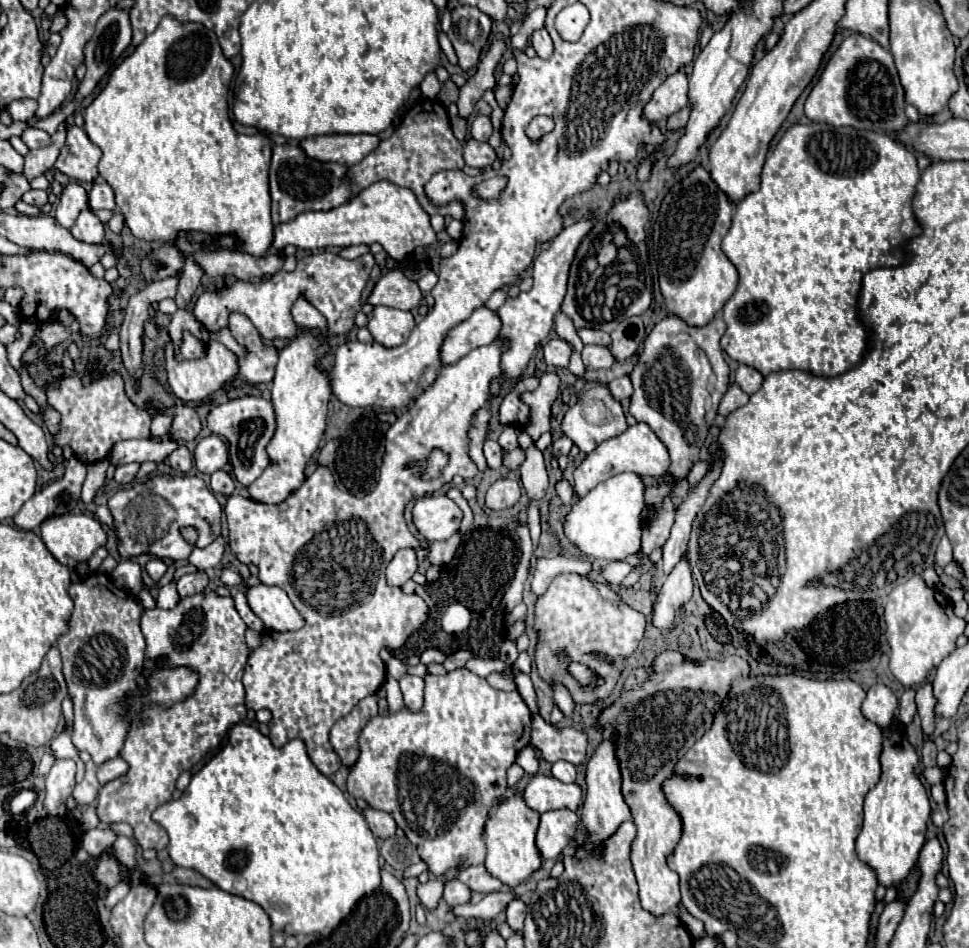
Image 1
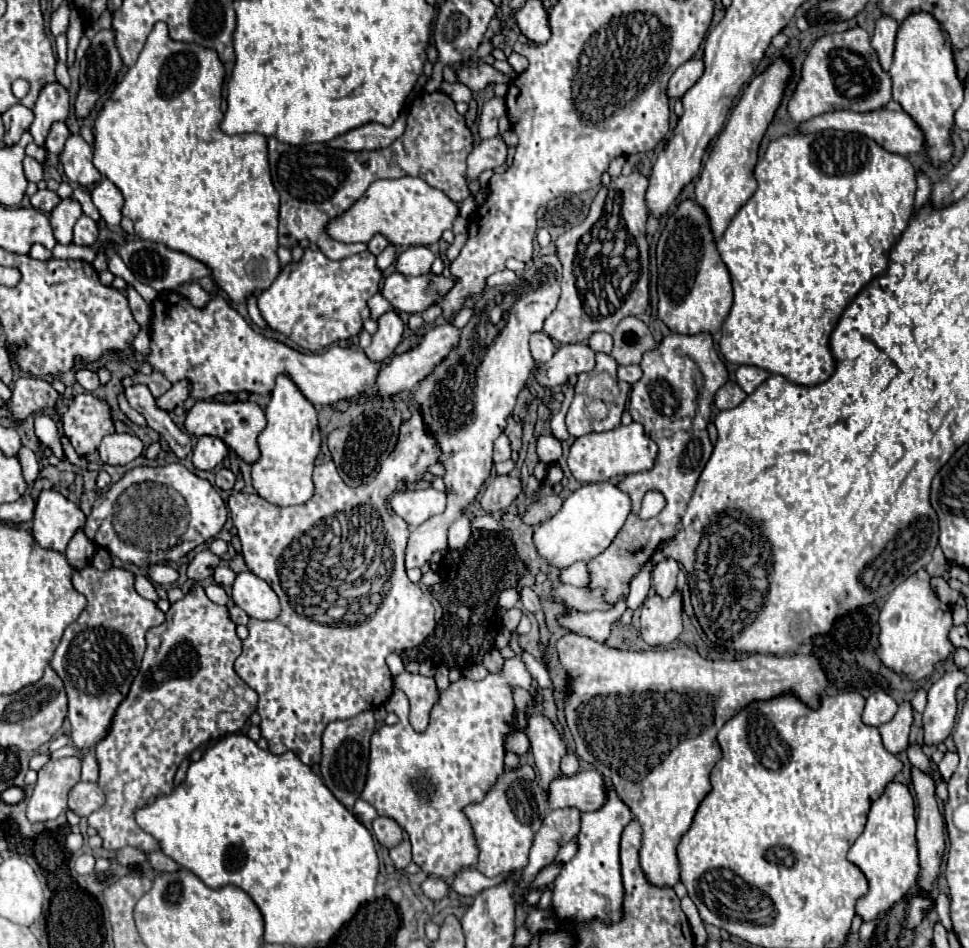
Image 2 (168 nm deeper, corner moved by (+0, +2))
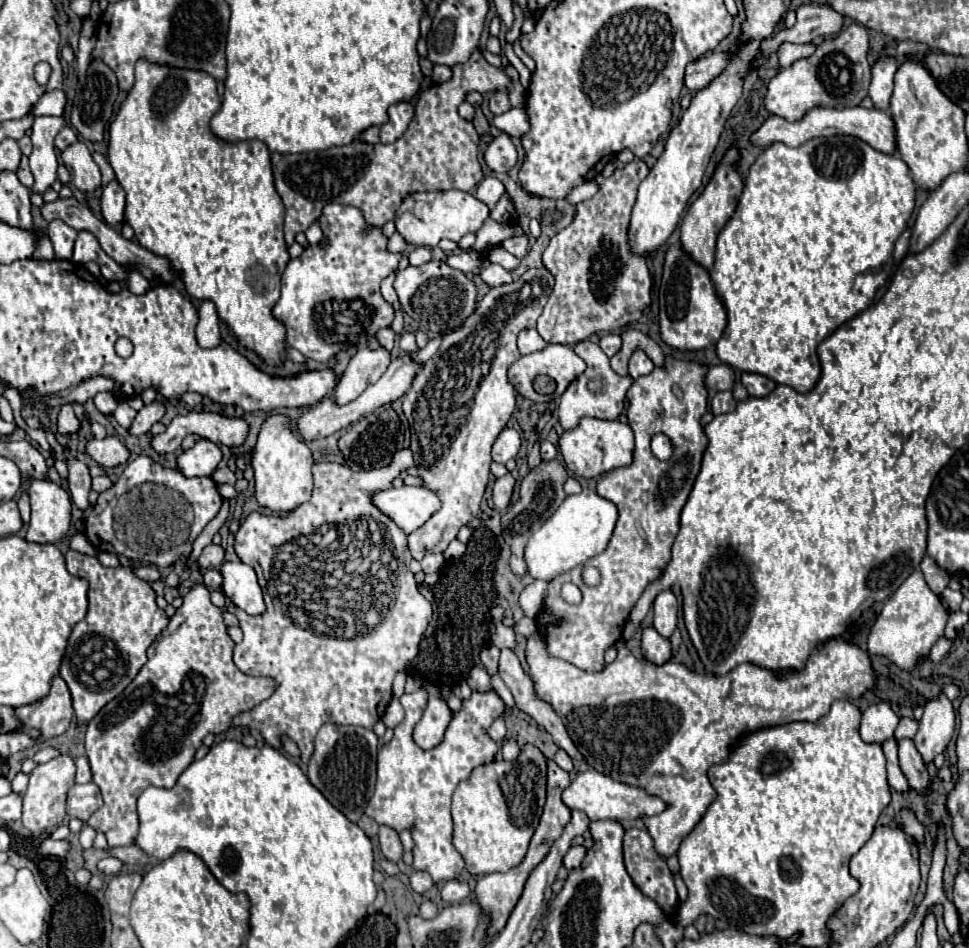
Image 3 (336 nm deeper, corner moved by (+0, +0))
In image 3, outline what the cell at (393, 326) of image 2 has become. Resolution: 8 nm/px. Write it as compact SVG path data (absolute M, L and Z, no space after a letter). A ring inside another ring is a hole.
M379 347L375 351L359 349L351 357L345 373L341 375L339 385L335 387L335 401L339 405L345 405L359 397L359 393L363 393L369 383L375 383L387 371L389 363L391 351L387 351L385 347Z

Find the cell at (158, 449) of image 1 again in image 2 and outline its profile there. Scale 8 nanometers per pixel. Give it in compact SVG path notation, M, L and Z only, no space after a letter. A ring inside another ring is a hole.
M111 433L103 437L99 445L101 461L107 465L127 465L143 451L143 443L139 437L129 433Z

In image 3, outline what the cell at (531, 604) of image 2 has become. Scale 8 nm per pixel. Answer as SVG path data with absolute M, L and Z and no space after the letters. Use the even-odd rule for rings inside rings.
M559 459L553 461L541 461L541 465L537 465L533 471L527 473L527 477L521 483L521 499L511 505L507 509L507 513L503 515L501 523L503 523L503 537L505 541L511 545L511 571L517 577L527 575L527 565L523 559L523 549L531 537L531 531L537 531L555 511L557 507L563 503L563 499L567 497L563 491L563 483L567 479L567 471L565 465Z

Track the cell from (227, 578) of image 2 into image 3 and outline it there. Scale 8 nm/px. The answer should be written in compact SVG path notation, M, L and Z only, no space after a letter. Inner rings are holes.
M205 569L203 571L203 581L209 589L219 589L223 585L223 575L217 569Z

